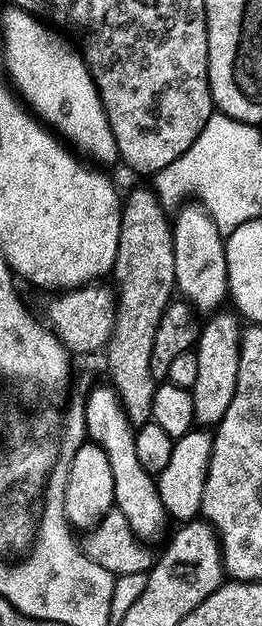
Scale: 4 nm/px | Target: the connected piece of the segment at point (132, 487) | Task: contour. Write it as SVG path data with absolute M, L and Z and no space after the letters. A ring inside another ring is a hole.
M109 384L95 385L87 398L87 432L89 441L104 448L104 456L108 456L108 464L112 464L112 480L114 481L114 506L124 512L124 520L132 524L132 532L143 540L158 538L168 523L168 515L158 495L158 484L155 475L144 472L140 468L140 460L136 457L134 443L135 427L130 425L128 416L118 399L117 392Z

